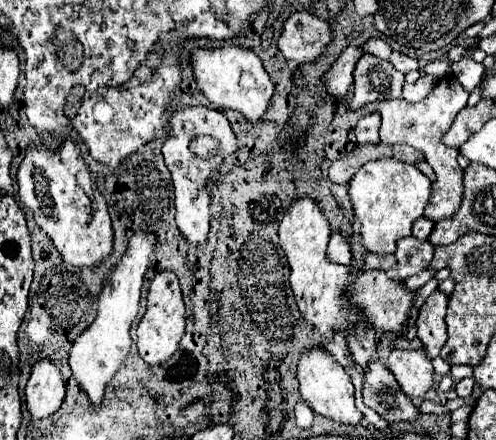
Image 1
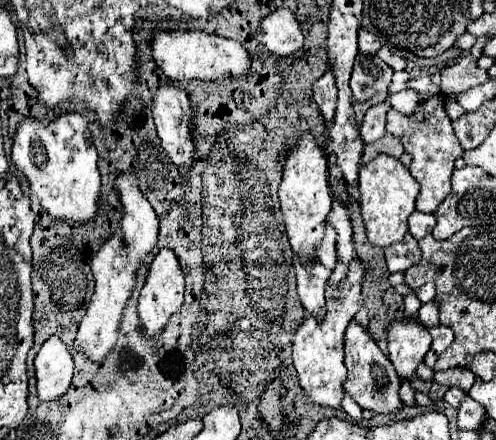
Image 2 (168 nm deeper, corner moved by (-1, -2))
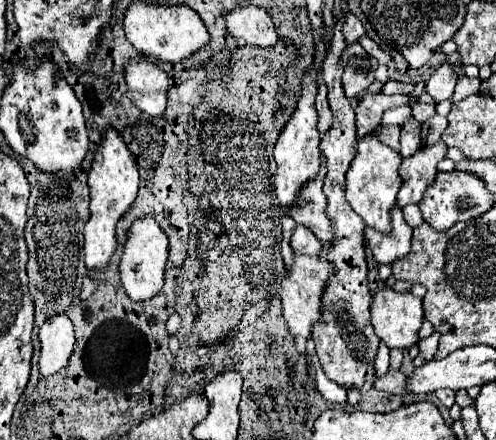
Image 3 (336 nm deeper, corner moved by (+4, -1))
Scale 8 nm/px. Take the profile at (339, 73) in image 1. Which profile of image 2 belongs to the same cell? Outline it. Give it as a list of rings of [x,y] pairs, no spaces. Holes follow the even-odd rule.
[[[328,69],[314,85],[312,85],[312,91],[314,91],[314,101],[318,103],[322,115],[326,121],[330,121],[336,113],[336,75],[332,75],[332,69]]]

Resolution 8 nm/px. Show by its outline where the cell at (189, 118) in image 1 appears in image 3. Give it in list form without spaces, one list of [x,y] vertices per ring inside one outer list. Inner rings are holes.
[[[131,60],[125,64],[125,84],[129,100],[151,116],[163,116],[167,104],[167,74],[149,60]]]

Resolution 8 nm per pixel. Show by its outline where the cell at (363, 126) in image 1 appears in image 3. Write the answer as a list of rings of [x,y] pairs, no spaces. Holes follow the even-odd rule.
[[[383,92],[379,94],[363,94],[359,98],[359,104],[355,106],[355,120],[357,120],[357,138],[363,138],[371,130],[375,130],[381,122],[381,116],[385,110],[407,104],[407,96],[387,96]]]

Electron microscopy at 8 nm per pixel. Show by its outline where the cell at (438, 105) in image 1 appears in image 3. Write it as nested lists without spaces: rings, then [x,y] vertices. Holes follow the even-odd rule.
[[[437,142],[435,146],[425,146],[413,156],[403,158],[399,166],[403,186],[397,198],[397,204],[401,208],[407,204],[419,204],[427,186],[435,180],[435,174],[437,174],[435,166],[439,160],[445,158],[445,150],[447,146],[443,142]]]

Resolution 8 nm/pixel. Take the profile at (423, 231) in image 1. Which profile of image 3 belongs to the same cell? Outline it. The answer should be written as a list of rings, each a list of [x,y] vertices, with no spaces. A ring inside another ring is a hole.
[[[409,204],[403,208],[403,214],[405,214],[405,222],[411,226],[411,228],[417,228],[421,222],[423,222],[423,216],[421,216],[421,210],[417,204]]]

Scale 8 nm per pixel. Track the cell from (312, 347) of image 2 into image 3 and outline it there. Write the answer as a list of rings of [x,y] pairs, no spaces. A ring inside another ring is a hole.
[[[295,254],[293,256],[293,264],[287,268],[287,274],[285,274],[285,278],[283,278],[283,282],[281,282],[281,290],[279,290],[279,294],[281,294],[281,308],[283,308],[283,318],[287,320],[287,324],[289,324],[289,330],[291,330],[291,334],[295,336],[295,344],[297,344],[297,352],[299,354],[303,354],[305,358],[309,358],[307,356],[307,352],[305,352],[305,340],[309,338],[309,334],[311,334],[311,328],[313,328],[313,324],[315,322],[319,322],[319,308],[321,308],[321,294],[323,294],[323,286],[325,286],[325,282],[327,282],[327,278],[331,276],[331,272],[333,272],[333,268],[331,268],[331,264],[329,262],[323,262],[321,258],[311,258],[311,256],[303,256],[303,254]]]

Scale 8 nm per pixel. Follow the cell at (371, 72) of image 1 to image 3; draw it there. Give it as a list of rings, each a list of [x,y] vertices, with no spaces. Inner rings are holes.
[[[359,42],[349,44],[339,58],[341,66],[345,66],[341,76],[343,92],[347,98],[357,98],[375,80],[377,60],[371,58]]]

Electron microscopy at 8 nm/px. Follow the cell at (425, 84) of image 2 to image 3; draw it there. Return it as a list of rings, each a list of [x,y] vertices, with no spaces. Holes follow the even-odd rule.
[[[387,80],[383,90],[385,94],[411,94],[413,92],[413,84],[403,84],[403,82],[393,82],[393,80]]]

